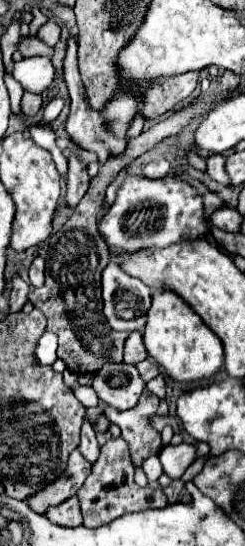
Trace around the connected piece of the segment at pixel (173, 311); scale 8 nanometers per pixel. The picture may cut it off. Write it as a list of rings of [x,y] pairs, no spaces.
[[[161,287],[151,291],[151,307],[147,311],[147,325],[143,331],[149,355],[175,379],[183,383],[211,377],[223,367],[221,339],[201,321],[201,317],[171,289]]]

